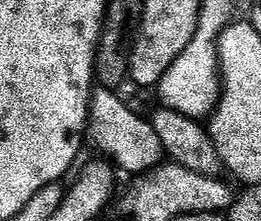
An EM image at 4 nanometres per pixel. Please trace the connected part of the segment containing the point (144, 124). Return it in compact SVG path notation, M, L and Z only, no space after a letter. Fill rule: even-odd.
M112 89L93 90L88 105L87 134L96 142L101 156L107 157L121 172L129 171L132 175L140 175L151 167L159 168L165 158L162 141L158 141L158 133L154 133L151 122L144 119L136 111L131 111L117 92Z

